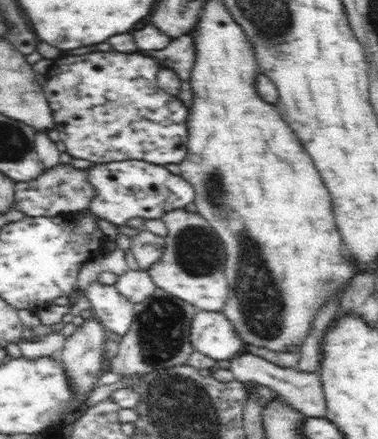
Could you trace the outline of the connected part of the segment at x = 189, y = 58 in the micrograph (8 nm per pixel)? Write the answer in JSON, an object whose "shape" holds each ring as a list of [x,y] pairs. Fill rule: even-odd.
{"shape":[[[189,33],[172,39],[163,50],[149,50],[146,54],[151,55],[161,65],[174,70],[182,82],[190,77],[195,49]]]}

